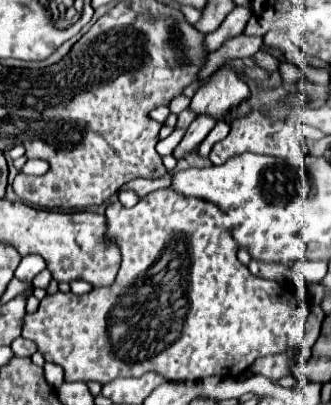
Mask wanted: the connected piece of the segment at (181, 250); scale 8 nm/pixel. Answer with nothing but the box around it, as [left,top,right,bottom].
[22,189,308,383]

